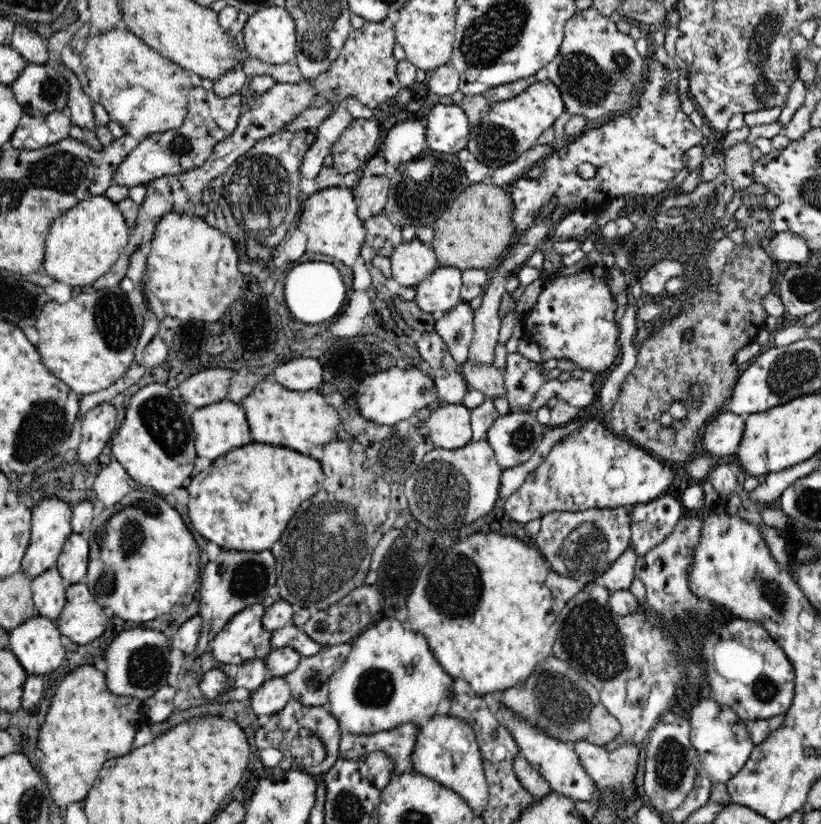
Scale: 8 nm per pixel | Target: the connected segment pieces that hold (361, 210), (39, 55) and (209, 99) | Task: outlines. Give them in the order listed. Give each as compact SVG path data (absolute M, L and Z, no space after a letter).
M365 172L360 176L356 190L358 190L355 198L357 215L361 219L367 219L383 213L386 199L388 198L388 190L390 190L388 177L374 176Z
M15 23L10 45L28 63L44 65L48 61L49 52L45 38L38 31L30 29L21 23Z
M193 87L188 95L187 115L182 126L166 132L152 133L139 140L138 146L130 151L112 176L113 184L127 188L136 184L149 183L155 178L188 172L202 166L212 154L214 144L232 134L240 118L241 94L220 98L214 91Z

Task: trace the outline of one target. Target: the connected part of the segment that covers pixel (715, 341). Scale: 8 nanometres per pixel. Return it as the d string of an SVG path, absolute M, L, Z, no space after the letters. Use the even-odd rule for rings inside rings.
M755 207L750 211L750 215L744 220L746 223L746 243L736 245L733 253L724 266L721 282L716 289L710 291L700 289L692 295L690 306L684 308L675 317L670 324L664 326L662 330L654 337L646 337L638 344L636 354L636 364L622 382L621 391L618 400L612 409L604 412L604 420L609 430L614 431L617 435L626 436L631 443L638 444L642 450L650 453L650 456L662 460L688 461L688 456L693 454L695 445L700 436L704 434L704 426L720 412L720 408L728 402L732 396L734 384L740 378L741 368L733 361L733 354L736 354L740 348L756 341L758 330L764 324L764 308L762 308L762 296L772 290L772 266L774 259L767 251L763 243L766 231L772 224L771 213L769 209ZM684 330L694 330L694 340L690 343L684 343L680 336ZM692 384L699 384L703 388L703 395L699 401L694 401L689 405L686 418L686 430L679 425L673 428L664 428L660 424L660 416L663 412L668 411L668 407L676 401L686 402L686 392Z

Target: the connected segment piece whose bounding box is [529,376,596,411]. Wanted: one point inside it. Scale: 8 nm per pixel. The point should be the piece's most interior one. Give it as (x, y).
(574, 391)

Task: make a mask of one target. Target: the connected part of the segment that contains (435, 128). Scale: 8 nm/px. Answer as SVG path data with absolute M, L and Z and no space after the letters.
M438 103L425 127L429 150L457 154L466 148L472 126L460 105Z

